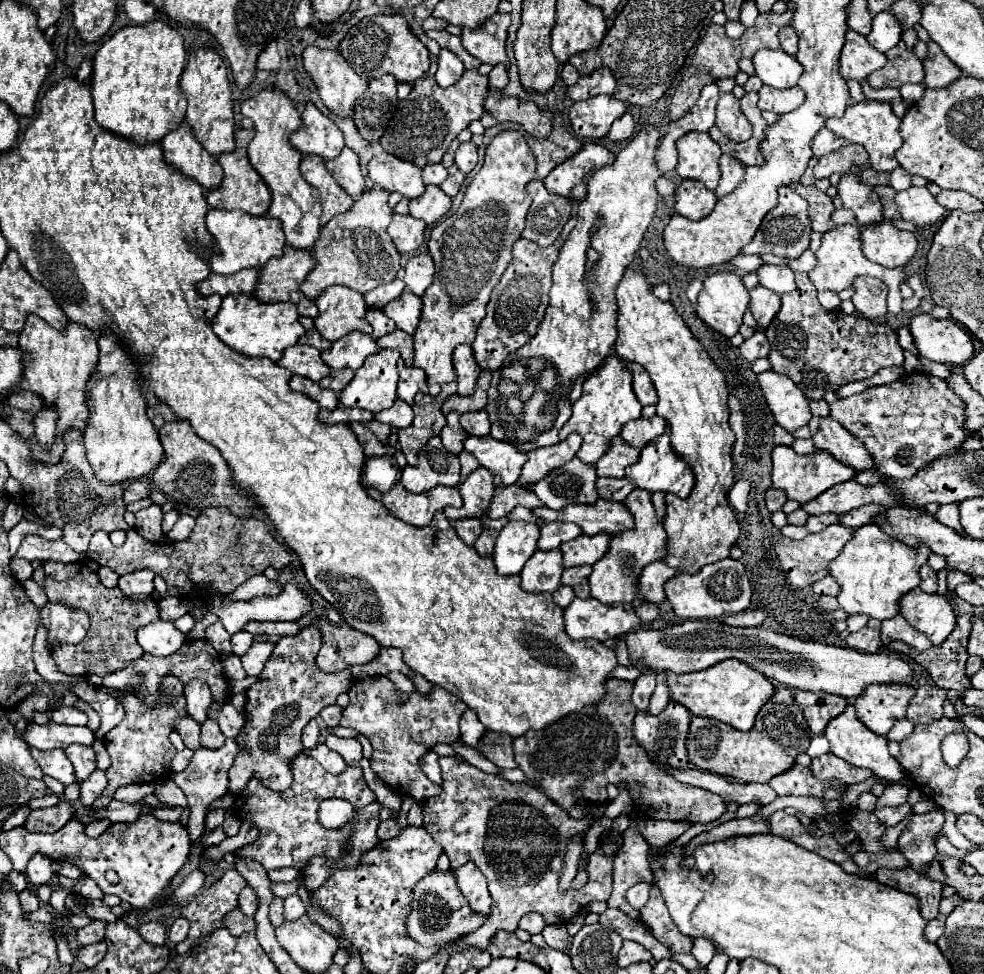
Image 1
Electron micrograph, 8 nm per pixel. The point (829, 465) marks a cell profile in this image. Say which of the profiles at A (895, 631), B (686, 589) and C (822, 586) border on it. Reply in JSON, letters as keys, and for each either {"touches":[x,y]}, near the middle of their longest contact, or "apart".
{"A":"apart","B":"apart","C":"apart"}

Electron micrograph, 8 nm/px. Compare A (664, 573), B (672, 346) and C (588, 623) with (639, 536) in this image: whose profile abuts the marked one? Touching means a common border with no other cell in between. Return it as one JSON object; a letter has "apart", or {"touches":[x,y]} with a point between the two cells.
{"A":{"touches":[638,577]},"B":{"touches":[666,540]},"C":{"touches":[613,602]}}

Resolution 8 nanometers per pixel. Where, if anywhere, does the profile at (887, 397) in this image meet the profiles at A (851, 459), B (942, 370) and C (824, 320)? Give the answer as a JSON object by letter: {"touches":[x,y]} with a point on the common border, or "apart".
{"A":{"touches":[857,439]},"B":{"touches":[934,375]},"C":{"touches":[828,390]}}

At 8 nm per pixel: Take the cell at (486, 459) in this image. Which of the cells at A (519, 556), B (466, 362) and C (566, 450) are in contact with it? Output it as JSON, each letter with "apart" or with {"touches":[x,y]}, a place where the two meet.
{"A":"apart","B":"apart","C":{"touches":[522,467]}}

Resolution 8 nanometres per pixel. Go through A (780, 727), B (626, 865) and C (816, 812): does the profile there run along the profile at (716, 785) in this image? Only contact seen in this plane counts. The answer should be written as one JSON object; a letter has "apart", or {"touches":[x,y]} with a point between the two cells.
{"A":{"touches":[709,771]},"B":"apart","C":{"touches":[769,802]}}

